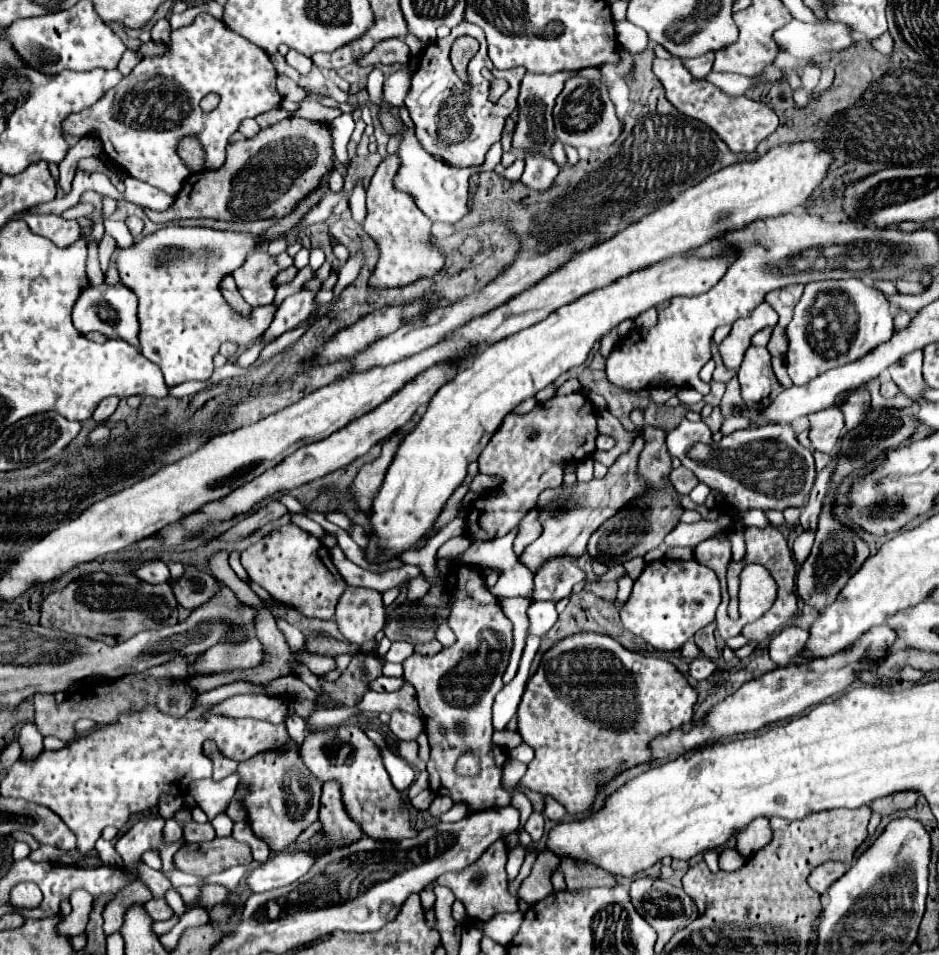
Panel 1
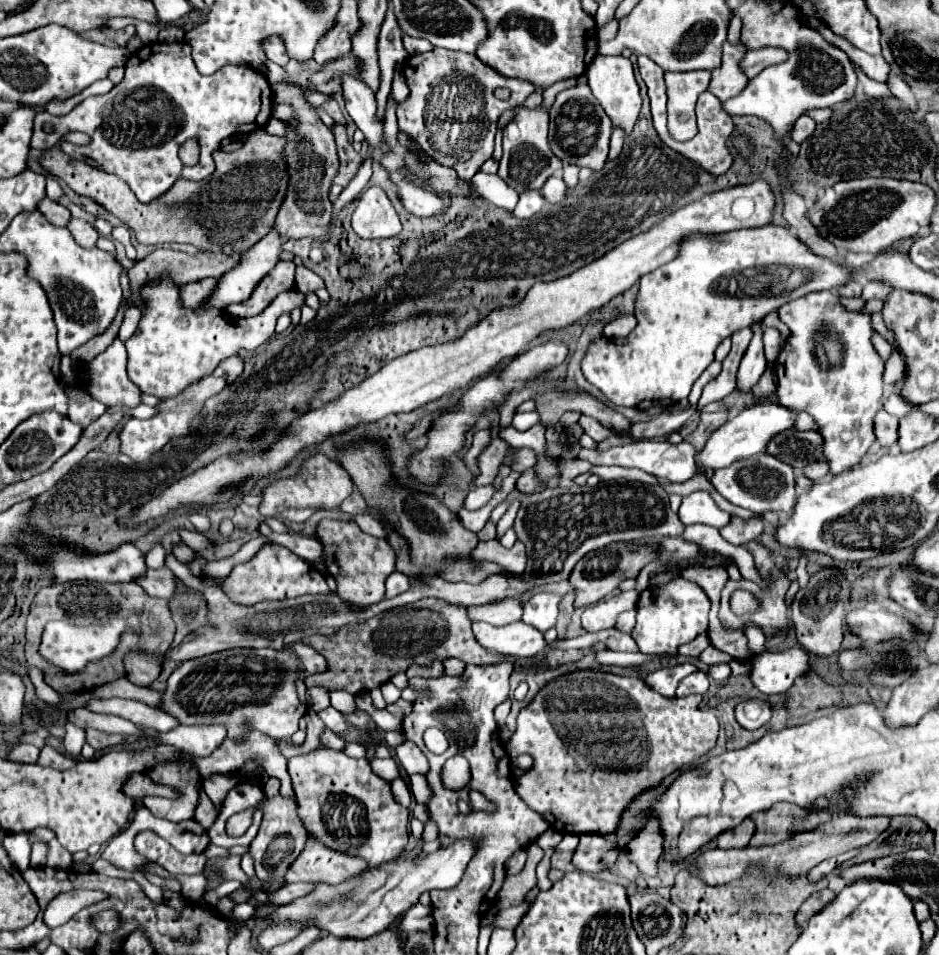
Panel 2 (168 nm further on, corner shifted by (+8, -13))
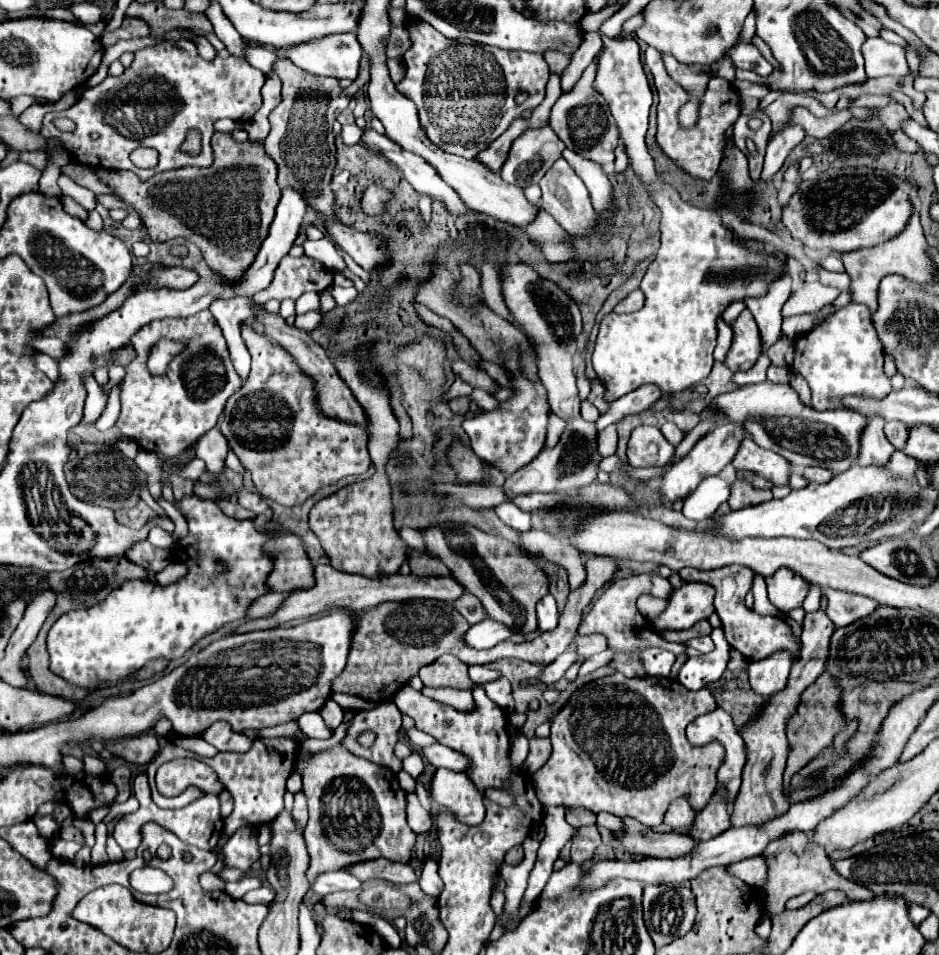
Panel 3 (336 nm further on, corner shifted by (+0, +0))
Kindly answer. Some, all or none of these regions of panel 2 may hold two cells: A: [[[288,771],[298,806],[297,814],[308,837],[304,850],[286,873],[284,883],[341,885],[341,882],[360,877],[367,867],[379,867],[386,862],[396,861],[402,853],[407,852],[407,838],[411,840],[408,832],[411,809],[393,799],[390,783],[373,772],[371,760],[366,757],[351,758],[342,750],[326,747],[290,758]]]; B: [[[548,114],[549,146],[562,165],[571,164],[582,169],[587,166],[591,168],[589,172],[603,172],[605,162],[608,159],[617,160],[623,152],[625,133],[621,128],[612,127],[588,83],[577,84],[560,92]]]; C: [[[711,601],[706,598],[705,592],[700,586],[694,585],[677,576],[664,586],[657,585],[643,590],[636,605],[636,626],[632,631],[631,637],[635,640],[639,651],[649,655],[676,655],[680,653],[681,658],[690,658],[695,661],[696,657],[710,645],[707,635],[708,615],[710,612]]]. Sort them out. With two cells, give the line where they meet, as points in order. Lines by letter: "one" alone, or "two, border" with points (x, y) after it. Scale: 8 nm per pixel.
A: two, border (308, 837), (316, 838), (331, 849), (350, 856), (358, 856), (364, 859), (368, 866)
B: two, border (613, 127), (608, 139), (609, 147), (606, 155), (608, 158)
C: two, border (705, 633), (701, 633), (682, 644), (677, 649), (678, 652)

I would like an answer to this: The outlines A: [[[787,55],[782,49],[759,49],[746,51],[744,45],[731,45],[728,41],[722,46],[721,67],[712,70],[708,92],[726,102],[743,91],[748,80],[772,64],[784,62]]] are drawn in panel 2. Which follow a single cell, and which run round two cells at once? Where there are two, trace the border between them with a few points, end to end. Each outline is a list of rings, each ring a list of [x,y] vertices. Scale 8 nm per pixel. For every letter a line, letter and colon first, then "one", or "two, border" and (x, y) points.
A: two, border (746, 51), (740, 59), (738, 66), (748, 79)

